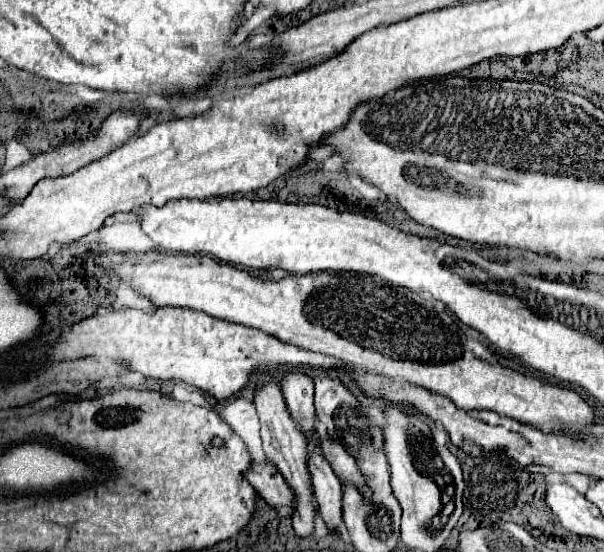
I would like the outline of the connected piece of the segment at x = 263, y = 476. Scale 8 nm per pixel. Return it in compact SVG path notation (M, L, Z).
M252 464L252 470L248 470L246 480L250 480L250 484L254 486L254 490L272 506L290 506L294 504L294 492L292 488L286 484L284 476L272 466L260 466L260 464Z

